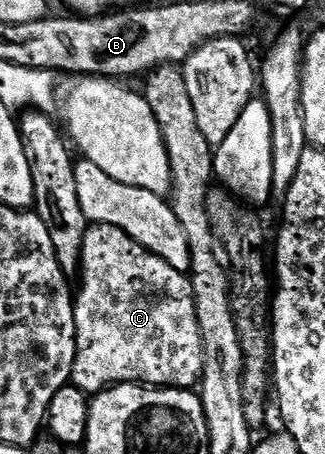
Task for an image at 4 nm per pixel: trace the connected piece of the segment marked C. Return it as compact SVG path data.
M94 224L84 236L81 278L82 287L79 290L77 287L74 299L76 356L73 385L93 396L120 382L155 388L194 388L201 383L204 352L200 324L196 320L194 283L183 271L172 268L172 264L132 240L132 236L120 228Z

